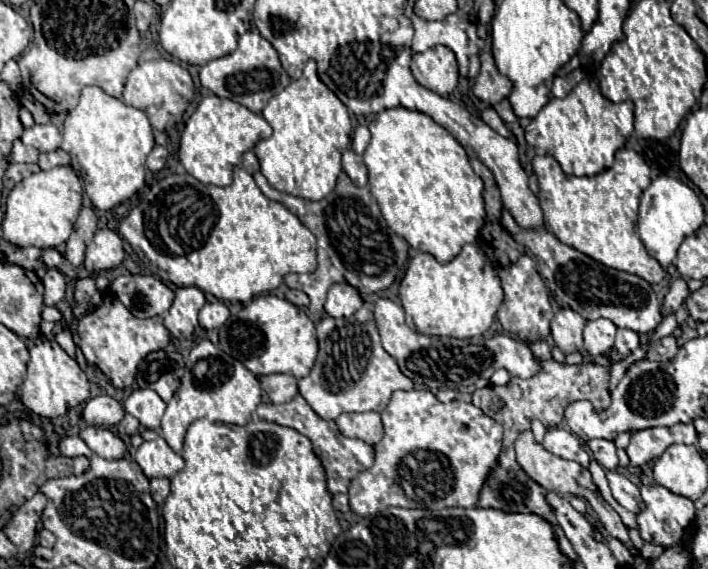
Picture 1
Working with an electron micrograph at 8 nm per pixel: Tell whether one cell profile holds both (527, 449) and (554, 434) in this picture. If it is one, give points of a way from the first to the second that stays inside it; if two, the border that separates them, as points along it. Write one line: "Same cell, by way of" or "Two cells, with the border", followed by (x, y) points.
Two cells, with the border (542, 444), (546, 451), (550, 451), (550, 453), (562, 457), (562, 459), (577, 461), (582, 467), (588, 468)

